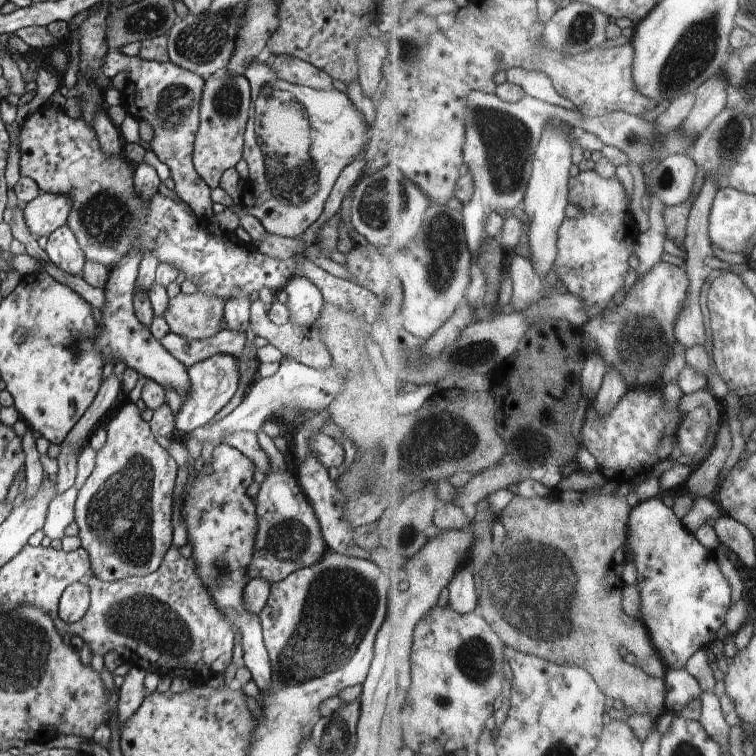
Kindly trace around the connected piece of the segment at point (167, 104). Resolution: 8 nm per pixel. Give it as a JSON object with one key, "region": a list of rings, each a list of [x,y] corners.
{"region":[[[108,51],[102,58],[102,74],[112,79],[120,72],[126,72],[129,83],[121,91],[121,105],[128,115],[150,124],[154,137],[150,142],[154,154],[170,169],[175,183],[175,192],[199,218],[214,216],[211,189],[196,172],[192,160],[196,131],[200,124],[199,108],[205,81],[198,74],[184,70],[172,61],[158,62],[142,60],[138,56],[129,57],[119,52]]]}

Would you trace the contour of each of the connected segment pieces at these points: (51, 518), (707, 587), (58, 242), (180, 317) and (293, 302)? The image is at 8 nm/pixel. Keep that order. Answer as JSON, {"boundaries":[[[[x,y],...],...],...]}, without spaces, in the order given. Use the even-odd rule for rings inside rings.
{"boundaries":[[[[72,486],[66,492],[57,494],[54,500],[50,501],[46,520],[42,528],[48,538],[64,538],[66,528],[73,523],[73,508],[77,491]]],[[[657,497],[636,502],[631,519],[631,534],[626,546],[637,570],[636,586],[640,592],[642,619],[652,631],[657,647],[669,668],[689,668],[690,660],[702,648],[709,648],[714,640],[718,640],[718,634],[724,624],[727,624],[734,604],[734,586],[718,564],[716,551],[708,548],[696,533],[686,528],[684,520],[674,512],[673,507],[670,508],[662,498]]],[[[68,225],[57,228],[47,237],[48,241],[44,250],[49,259],[62,272],[70,276],[81,276],[87,260]]],[[[202,291],[186,294],[180,292],[167,301],[168,308],[164,312],[164,320],[172,333],[179,334],[190,340],[205,340],[222,333],[221,323],[224,317],[225,302],[218,296],[206,295]]],[[[296,276],[283,289],[288,295],[286,307],[290,311],[290,323],[310,327],[320,318],[326,304],[321,291],[310,280]]]]}

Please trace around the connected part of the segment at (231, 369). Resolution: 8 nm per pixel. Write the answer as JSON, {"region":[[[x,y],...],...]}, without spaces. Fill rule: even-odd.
{"region":[[[218,352],[187,368],[190,378],[190,392],[183,399],[181,408],[176,414],[175,427],[182,432],[196,432],[197,428],[204,427],[236,394],[239,373],[236,360],[227,352]]]}

